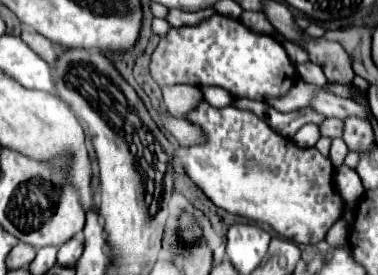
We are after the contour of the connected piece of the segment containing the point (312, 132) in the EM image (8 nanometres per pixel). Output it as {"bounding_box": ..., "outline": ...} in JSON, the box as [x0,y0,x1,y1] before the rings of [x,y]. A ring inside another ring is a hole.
{"bounding_box":[294,123,322,147],"outline":[[[306,123],[306,125],[294,135],[294,143],[296,143],[298,147],[312,147],[312,145],[316,145],[316,141],[318,141],[320,137],[322,137],[322,135],[320,135],[318,125]]]}

